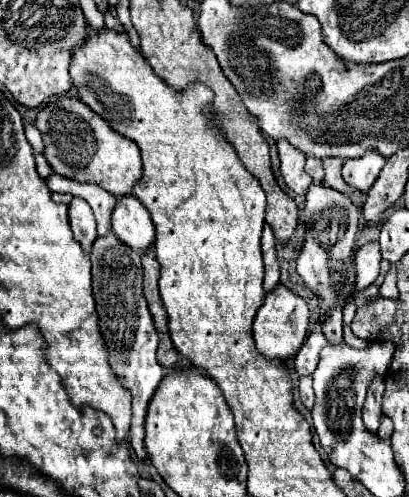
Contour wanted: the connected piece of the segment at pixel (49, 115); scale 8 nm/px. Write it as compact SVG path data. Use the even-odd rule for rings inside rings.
M69 97L55 99L47 103L47 107L41 107L35 125L43 135L45 159L55 173L79 183L95 183L119 197L131 195L135 183L139 183L139 147L131 139L113 131L109 123L93 113L85 103Z

